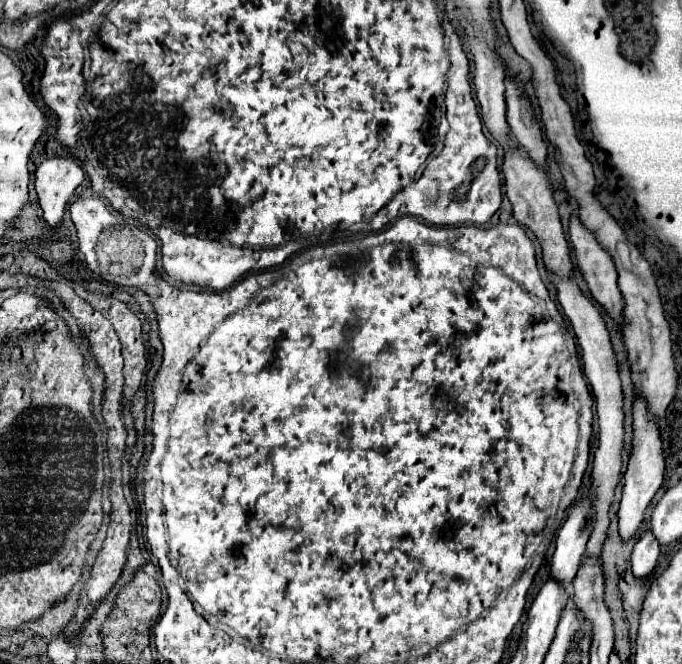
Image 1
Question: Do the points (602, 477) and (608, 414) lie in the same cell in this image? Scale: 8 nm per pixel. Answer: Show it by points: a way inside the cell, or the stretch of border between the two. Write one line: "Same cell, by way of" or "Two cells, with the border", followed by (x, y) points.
Same cell, by way of (606, 446)

